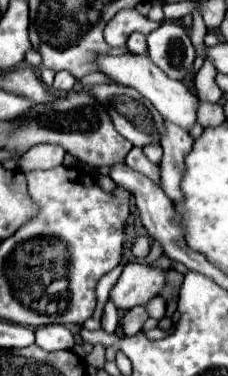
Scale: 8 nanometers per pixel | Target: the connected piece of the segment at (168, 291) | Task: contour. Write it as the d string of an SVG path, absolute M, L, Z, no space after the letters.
M170 270L170 280L166 280L166 284L164 284L164 288L160 290L158 296L162 296L166 302L168 302L172 296L178 296L178 290L180 290L180 286L182 286L182 280L184 280L184 276L182 276L180 272Z

